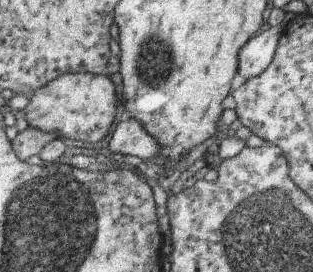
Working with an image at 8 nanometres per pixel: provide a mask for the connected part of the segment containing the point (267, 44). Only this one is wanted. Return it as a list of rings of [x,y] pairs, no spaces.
[[[282,23],[277,26],[270,26],[263,33],[256,35],[256,39],[252,39],[252,43],[248,43],[248,47],[244,47],[244,55],[242,55],[242,79],[254,79],[266,73],[270,69],[270,65],[276,57],[281,37],[284,32]]]

